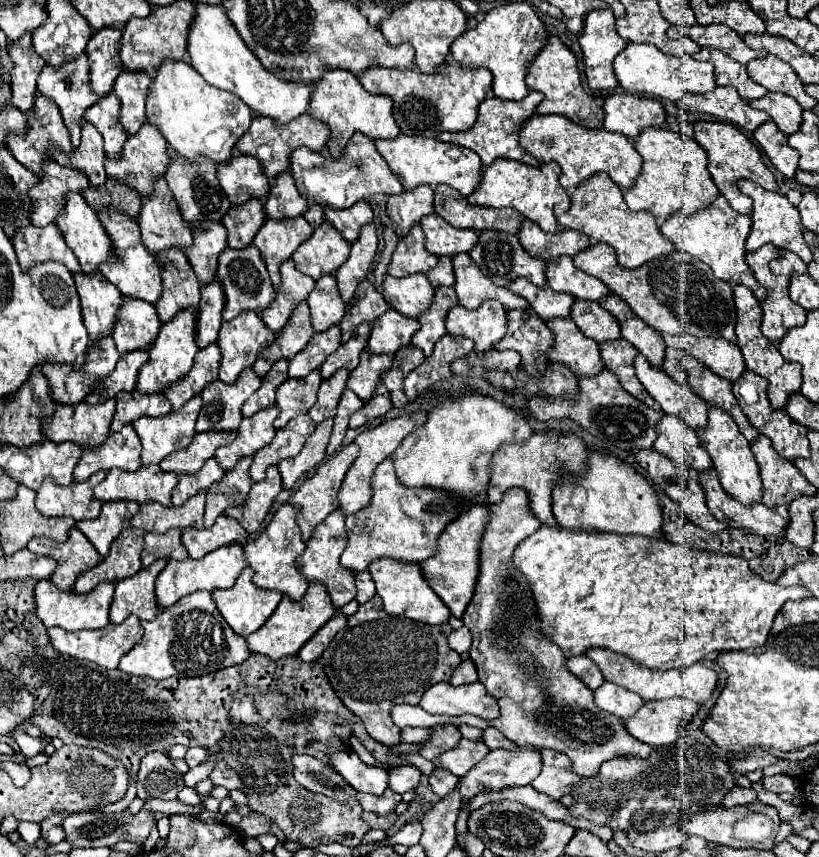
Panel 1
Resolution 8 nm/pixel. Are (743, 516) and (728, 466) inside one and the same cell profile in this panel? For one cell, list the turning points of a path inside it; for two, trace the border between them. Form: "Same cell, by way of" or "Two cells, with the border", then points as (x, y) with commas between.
Two cells, with the border (713, 470), (716, 472), (722, 489), (730, 497), (740, 501), (742, 505), (750, 506), (754, 505), (754, 503), (762, 502)

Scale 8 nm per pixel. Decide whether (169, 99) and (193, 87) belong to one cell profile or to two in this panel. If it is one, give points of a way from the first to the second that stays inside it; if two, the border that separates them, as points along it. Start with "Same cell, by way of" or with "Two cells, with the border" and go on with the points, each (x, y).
Same cell, by way of (181, 91)

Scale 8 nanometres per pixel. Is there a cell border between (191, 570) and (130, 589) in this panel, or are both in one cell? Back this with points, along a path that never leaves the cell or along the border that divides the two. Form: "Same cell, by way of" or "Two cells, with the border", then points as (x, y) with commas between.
Two cells, with the border (159, 612), (155, 594), (155, 582), (158, 578), (158, 575), (162, 572), (162, 569), (164, 569), (166, 561)

